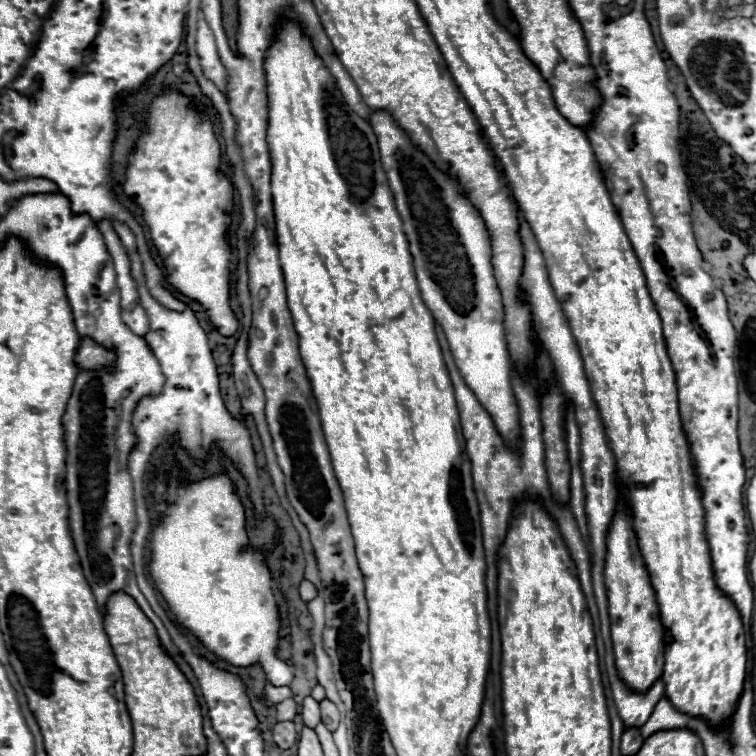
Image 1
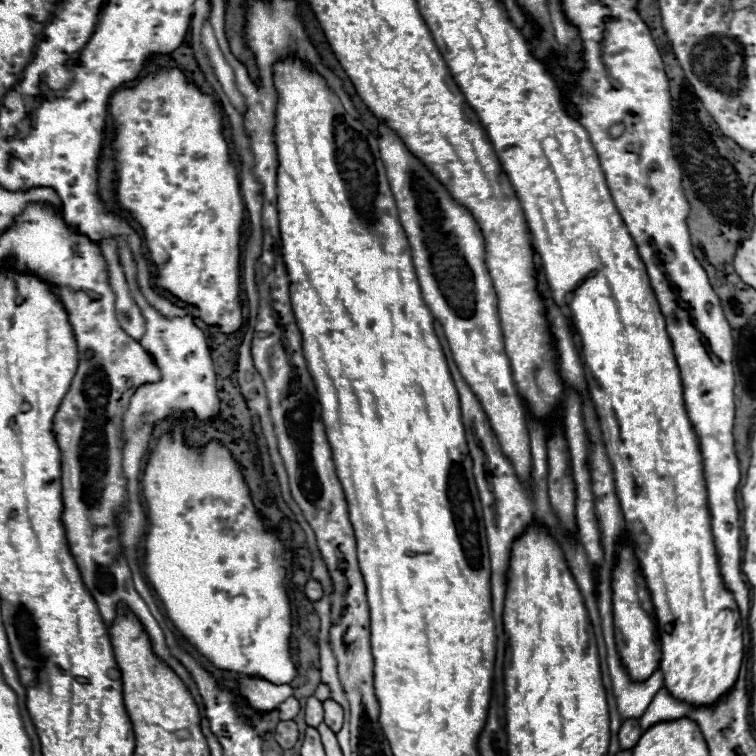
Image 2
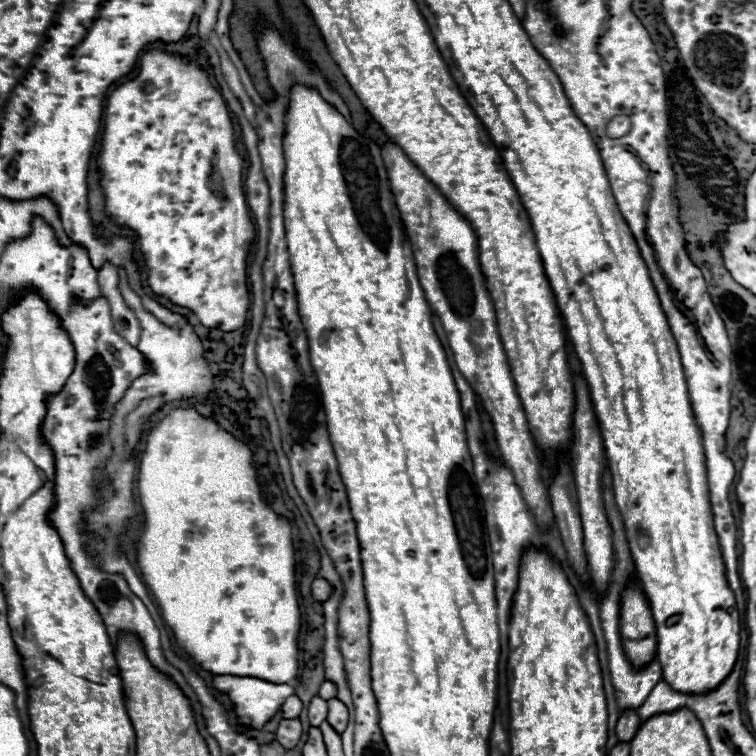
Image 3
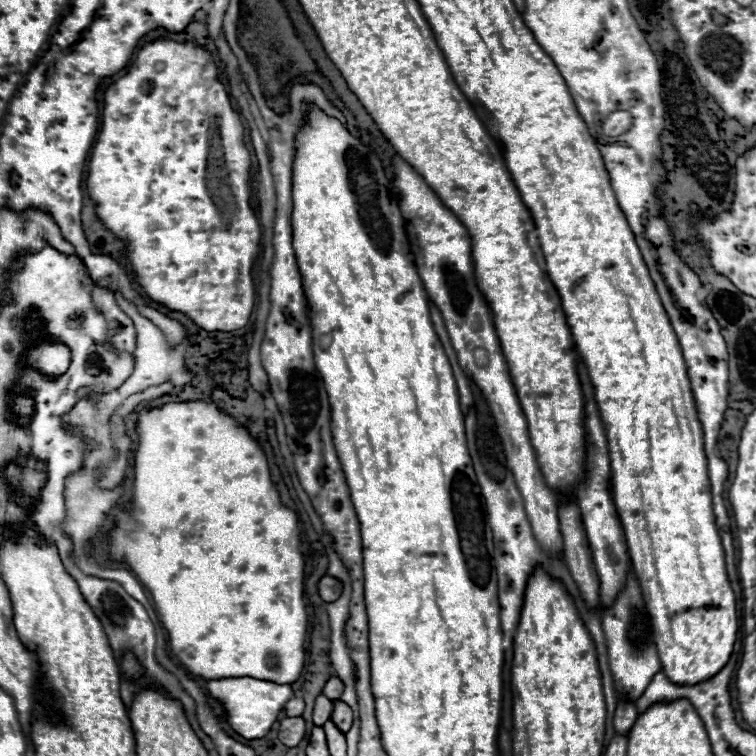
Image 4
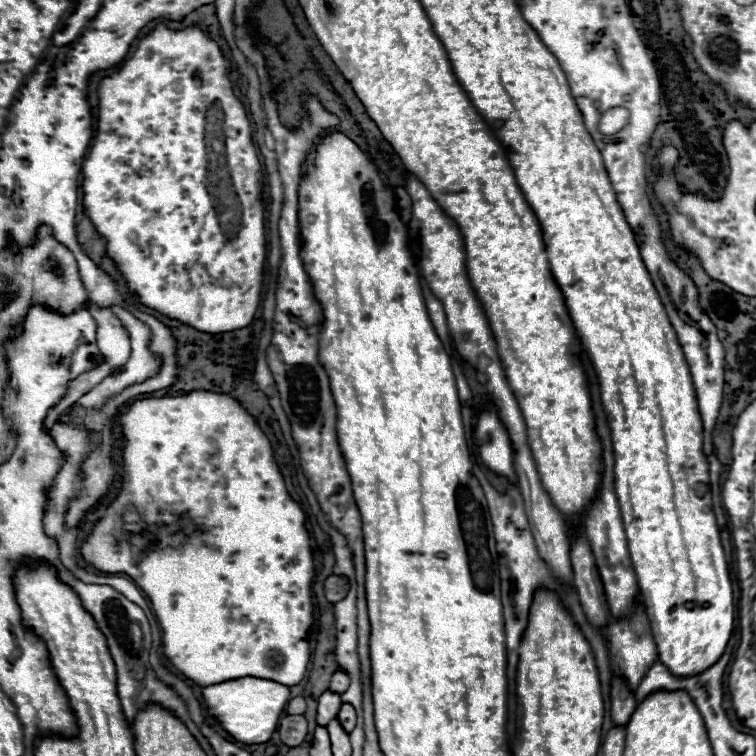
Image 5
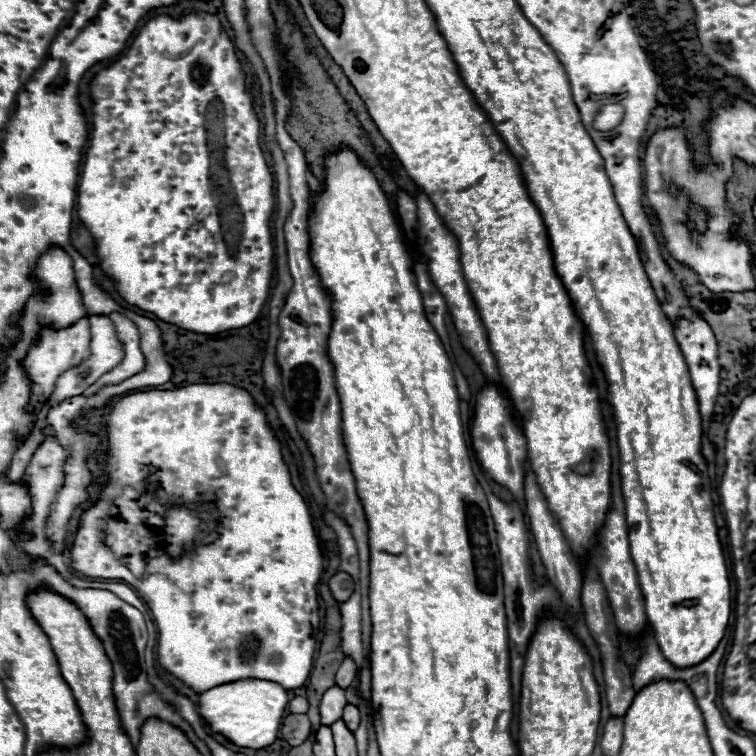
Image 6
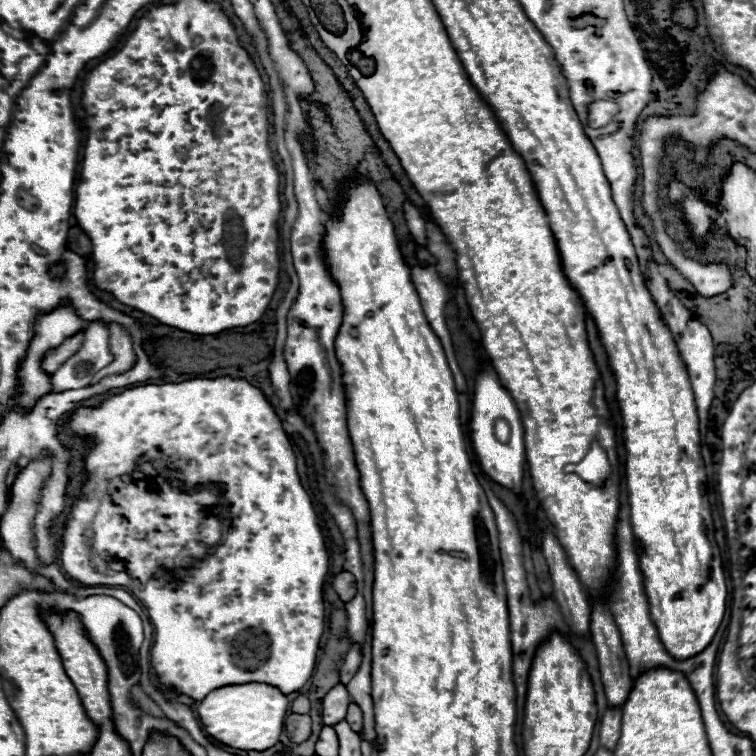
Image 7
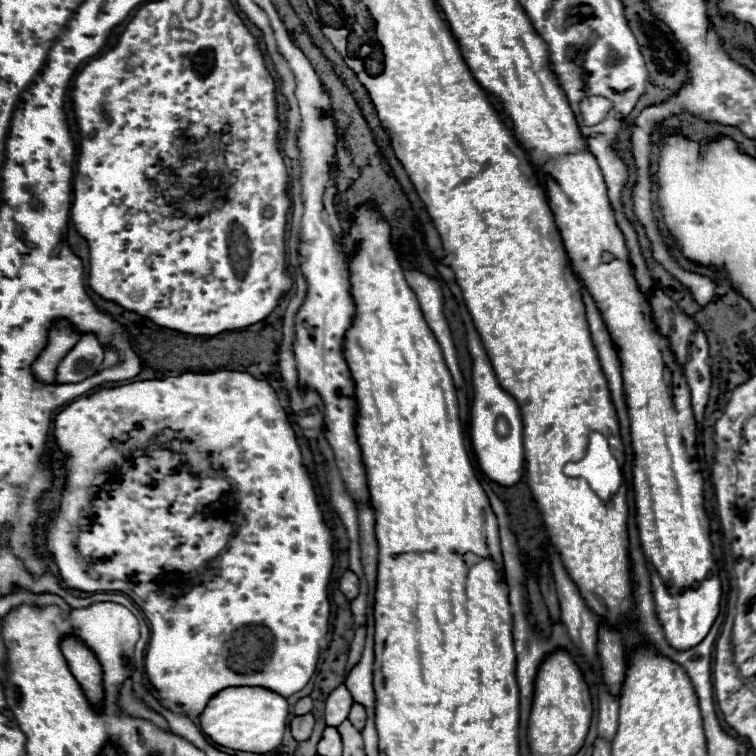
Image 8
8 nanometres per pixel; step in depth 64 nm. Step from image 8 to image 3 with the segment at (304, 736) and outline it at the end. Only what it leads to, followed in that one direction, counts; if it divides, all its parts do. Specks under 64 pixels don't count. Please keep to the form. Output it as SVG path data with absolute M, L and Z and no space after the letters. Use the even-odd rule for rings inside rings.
M298 718L280 720L280 726L276 730L276 740L284 748L294 748L300 742L300 736L302 736L302 724Z

